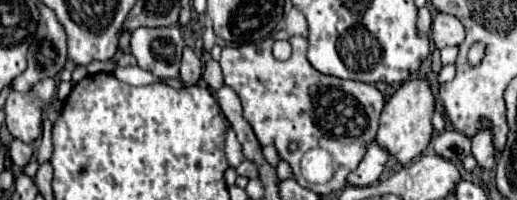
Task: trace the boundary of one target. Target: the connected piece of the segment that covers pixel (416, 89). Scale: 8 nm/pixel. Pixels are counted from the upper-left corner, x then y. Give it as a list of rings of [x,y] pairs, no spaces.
[[[418,77],[412,81],[406,81],[384,105],[384,111],[380,115],[380,129],[376,135],[376,141],[390,151],[400,163],[412,161],[416,155],[420,155],[426,145],[430,143],[430,137],[434,133],[432,115],[436,109],[436,97],[432,95],[430,81],[426,77]]]

